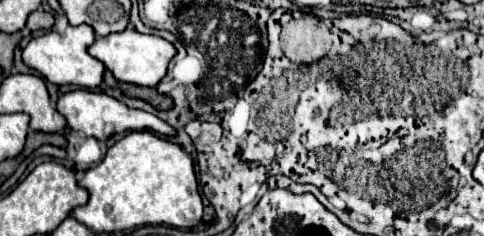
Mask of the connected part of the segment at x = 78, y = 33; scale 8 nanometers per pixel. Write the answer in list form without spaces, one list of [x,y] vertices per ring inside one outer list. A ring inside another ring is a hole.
[[[69,25],[65,29],[65,33],[47,31],[29,41],[29,45],[23,49],[23,61],[25,61],[25,65],[39,71],[47,81],[51,81],[55,85],[77,85],[77,87],[85,87],[85,89],[95,89],[103,81],[105,67],[99,59],[95,59],[87,53],[87,49],[89,49],[89,45],[93,45],[93,41],[95,41],[95,31],[93,31],[93,27],[87,27],[87,25],[77,25],[77,27]]]

